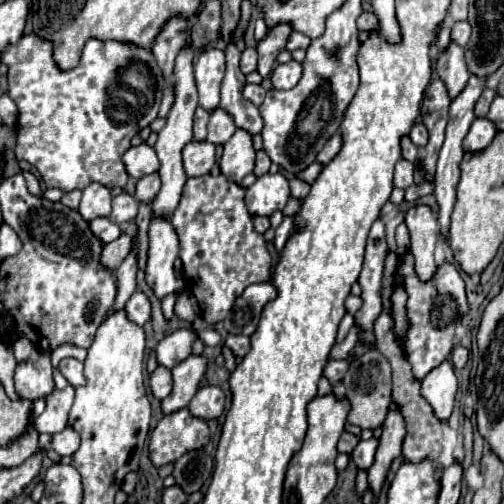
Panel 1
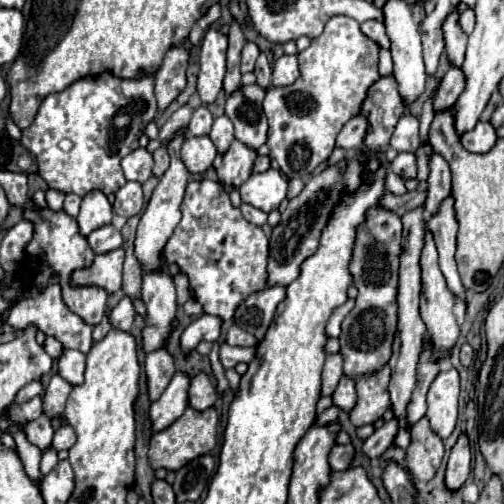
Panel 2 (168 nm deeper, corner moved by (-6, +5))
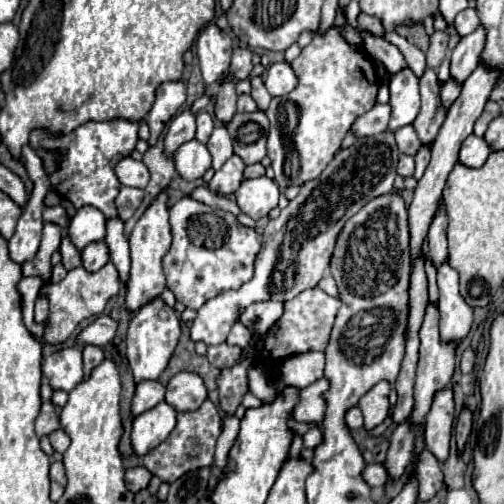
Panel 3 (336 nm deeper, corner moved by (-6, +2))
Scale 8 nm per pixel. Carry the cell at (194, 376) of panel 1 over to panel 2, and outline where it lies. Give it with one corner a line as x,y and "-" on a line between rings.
176,372
164,394
150,404
148,416
152,422
152,432
166,430
182,416
184,408
188,406
188,384
190,384
190,376

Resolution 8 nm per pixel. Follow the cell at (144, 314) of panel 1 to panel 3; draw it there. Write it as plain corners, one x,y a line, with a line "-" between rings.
100,315
94,323
90,323
80,335
78,335
78,343
80,345
98,345
104,347
108,345
118,329
118,321
112,319
110,315

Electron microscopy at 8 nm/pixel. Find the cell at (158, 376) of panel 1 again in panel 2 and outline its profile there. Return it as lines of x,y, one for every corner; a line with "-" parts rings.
162,348
162,352
152,352
146,356
144,362
144,370
146,370
146,386
148,386
148,398
154,402
160,398
160,394
166,390
166,386
170,384
170,378
174,376
176,368
174,368
174,360
168,354
166,348

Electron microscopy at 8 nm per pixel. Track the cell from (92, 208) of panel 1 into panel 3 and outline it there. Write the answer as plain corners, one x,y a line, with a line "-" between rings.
80,207
68,227
72,243
82,251
92,241
102,241
106,235
106,217
96,207

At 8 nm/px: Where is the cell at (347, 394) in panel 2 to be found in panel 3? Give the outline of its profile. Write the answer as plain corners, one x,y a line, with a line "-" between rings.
350,407
350,411
346,411
344,419
346,419
346,425
348,425
350,429
362,427
362,411
360,411
358,407

